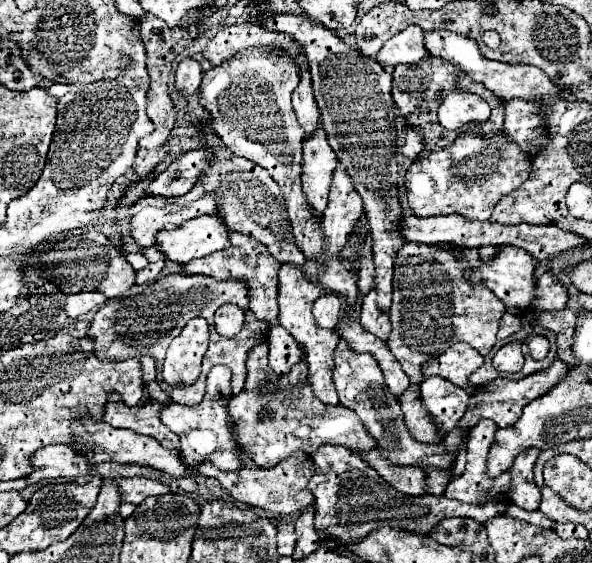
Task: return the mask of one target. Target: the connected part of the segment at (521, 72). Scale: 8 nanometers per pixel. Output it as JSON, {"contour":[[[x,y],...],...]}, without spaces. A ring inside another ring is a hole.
{"contour":[[[440,29],[440,31],[424,33],[424,43],[426,43],[430,55],[450,61],[454,67],[464,71],[470,79],[484,83],[484,87],[490,89],[502,101],[508,101],[508,99],[552,99],[552,95],[556,95],[556,91],[560,91],[560,85],[552,83],[548,79],[548,75],[544,75],[544,71],[540,71],[538,67],[532,67],[526,63],[502,63],[502,61],[484,59],[478,49],[478,43],[468,39],[466,35]]]}

